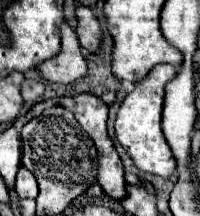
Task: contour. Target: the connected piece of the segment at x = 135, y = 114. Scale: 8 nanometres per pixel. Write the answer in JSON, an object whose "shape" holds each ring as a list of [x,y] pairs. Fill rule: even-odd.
{"shape":[[[158,64],[150,74],[136,84],[136,88],[124,98],[116,116],[116,138],[128,156],[134,160],[134,166],[140,172],[156,174],[162,178],[170,178],[176,170],[176,160],[172,150],[162,134],[162,104],[164,104],[164,86],[178,74],[172,64]]]}

